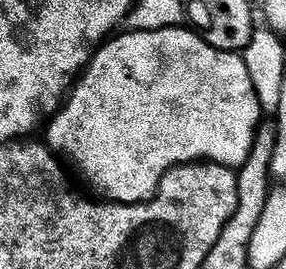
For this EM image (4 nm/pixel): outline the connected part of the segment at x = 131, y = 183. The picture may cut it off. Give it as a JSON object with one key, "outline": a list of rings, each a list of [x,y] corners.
{"outline":[[[187,26],[174,28],[154,28],[153,30],[123,30],[103,41],[91,56],[87,67],[79,73],[74,84],[66,93],[65,99],[58,112],[46,121],[47,137],[45,143],[52,153],[64,156],[77,171],[83,175],[83,180],[104,201],[116,204],[138,204],[141,200],[149,200],[159,188],[161,178],[176,164],[192,162],[210,162],[224,164],[226,168],[238,169],[247,160],[249,150],[253,146],[255,129],[259,126],[261,109],[254,92],[253,82],[250,81],[246,64],[239,52],[226,52],[214,48],[208,40],[203,39],[198,31]]]}

